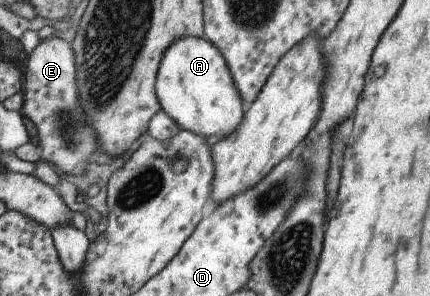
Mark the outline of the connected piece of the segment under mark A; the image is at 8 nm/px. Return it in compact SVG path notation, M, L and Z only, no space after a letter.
M206 38L178 39L168 51L157 74L157 95L163 109L181 126L209 140L230 136L244 119L245 105L234 84L224 53Z

